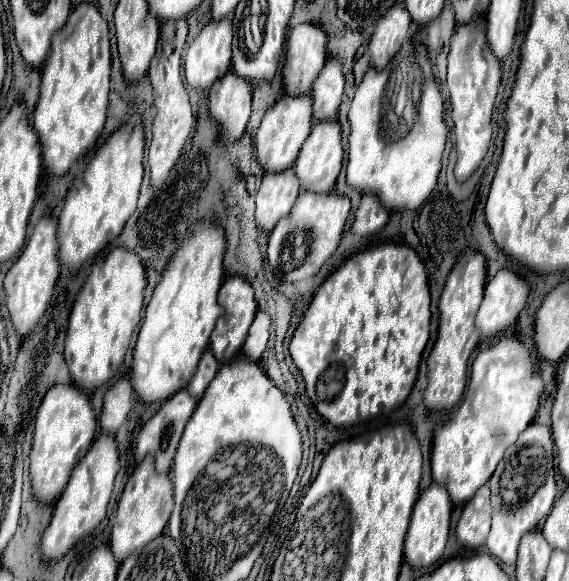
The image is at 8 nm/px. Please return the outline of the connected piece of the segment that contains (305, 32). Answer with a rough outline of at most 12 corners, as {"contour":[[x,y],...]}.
{"contour":[[298,24],[286,44],[286,94],[310,94],[326,58],[320,26]]}

